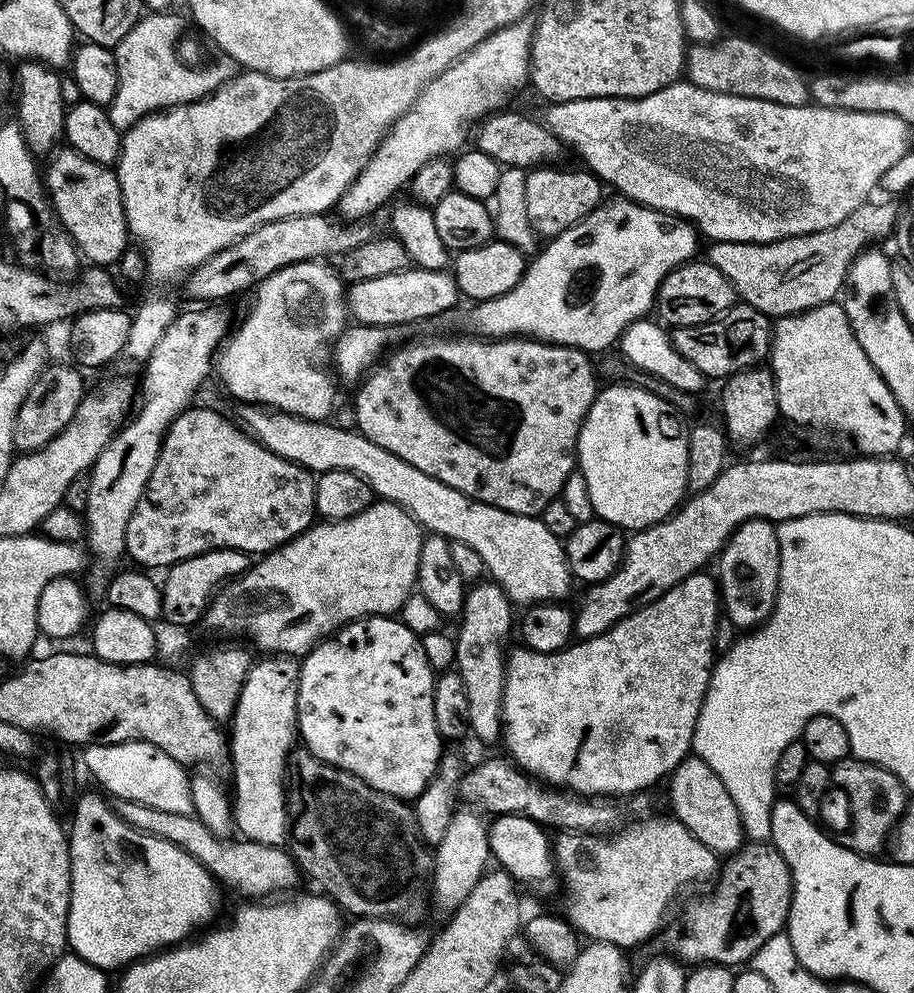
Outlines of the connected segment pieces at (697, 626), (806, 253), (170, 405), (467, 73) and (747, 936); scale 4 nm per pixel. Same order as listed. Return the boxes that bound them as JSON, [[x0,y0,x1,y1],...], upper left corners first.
[[502,570,722,798],[706,202,898,318],[82,307,229,597],[338,18,533,220],[671,843,792,966]]

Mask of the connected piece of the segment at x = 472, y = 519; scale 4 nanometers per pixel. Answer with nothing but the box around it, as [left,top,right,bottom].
[236,405,574,606]

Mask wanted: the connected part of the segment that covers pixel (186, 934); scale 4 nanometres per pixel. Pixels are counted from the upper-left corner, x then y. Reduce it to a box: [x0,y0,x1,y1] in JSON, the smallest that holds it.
[68,792,217,970]

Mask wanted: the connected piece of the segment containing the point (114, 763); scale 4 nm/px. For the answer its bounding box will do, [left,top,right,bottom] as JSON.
[83,740,193,815]

